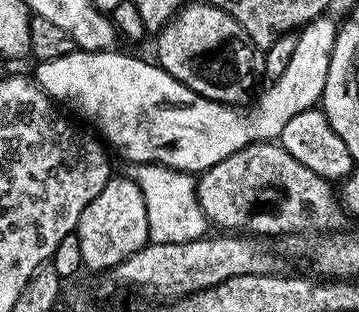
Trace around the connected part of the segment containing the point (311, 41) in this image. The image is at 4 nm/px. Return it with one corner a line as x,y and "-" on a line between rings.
327,19
310,20
298,29
297,50
293,50
293,58
289,58
285,74
281,74
281,78
277,78
267,86
271,88
264,87
250,106
236,107
234,104
222,104
205,98
189,90
189,86
177,82
165,69
159,67
158,63
150,59
138,60
135,56
126,56
125,53
119,52
120,50
105,52
76,50
65,54
65,58
40,60
34,65
36,68
35,72
33,71
33,79
40,90
52,100
60,105
68,104
69,107
76,108
92,124
90,127
112,149
115,147
125,159
131,160
132,165
160,164
174,171
202,174
217,166
217,162
229,158
229,154
237,154
237,150
241,150
247,144
278,141
281,130
285,130
285,122
289,122
289,118
301,114
301,110
316,107
322,101
327,81
327,67
331,61
337,31
336,21

